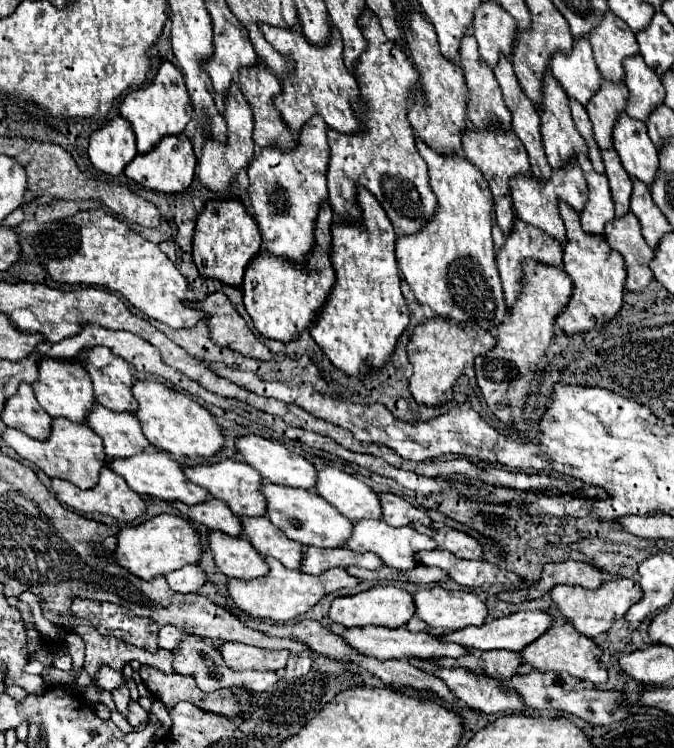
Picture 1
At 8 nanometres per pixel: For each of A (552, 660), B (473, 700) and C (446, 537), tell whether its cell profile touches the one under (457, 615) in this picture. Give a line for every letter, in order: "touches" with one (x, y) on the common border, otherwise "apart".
A: apart
B: apart
C: apart

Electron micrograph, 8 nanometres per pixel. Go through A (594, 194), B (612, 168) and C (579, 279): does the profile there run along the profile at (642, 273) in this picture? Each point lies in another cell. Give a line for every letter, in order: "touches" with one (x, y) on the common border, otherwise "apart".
A: touches (607, 223)
B: touches (622, 215)
C: touches (620, 256)

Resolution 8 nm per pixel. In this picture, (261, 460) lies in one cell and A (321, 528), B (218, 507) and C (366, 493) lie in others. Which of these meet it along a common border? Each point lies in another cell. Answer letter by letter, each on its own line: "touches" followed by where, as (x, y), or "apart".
A: touches (289, 486)
B: apart
C: touches (316, 480)

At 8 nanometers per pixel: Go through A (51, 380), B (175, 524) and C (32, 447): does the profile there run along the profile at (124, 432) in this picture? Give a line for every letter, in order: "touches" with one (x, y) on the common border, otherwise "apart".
A: touches (89, 412)
B: apart
C: touches (99, 437)

